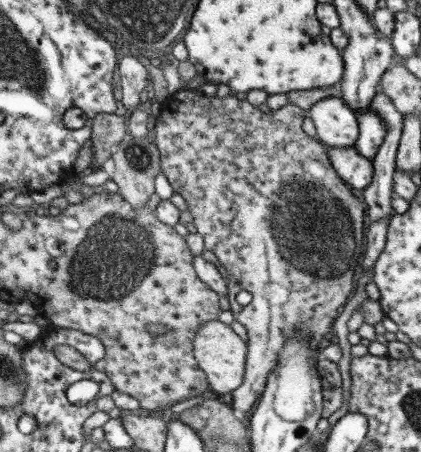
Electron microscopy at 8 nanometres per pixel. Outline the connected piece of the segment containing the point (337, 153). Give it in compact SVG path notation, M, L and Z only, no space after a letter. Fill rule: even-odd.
M328 147L327 156L336 175L352 189L363 190L373 174L371 160L361 156L354 147Z

